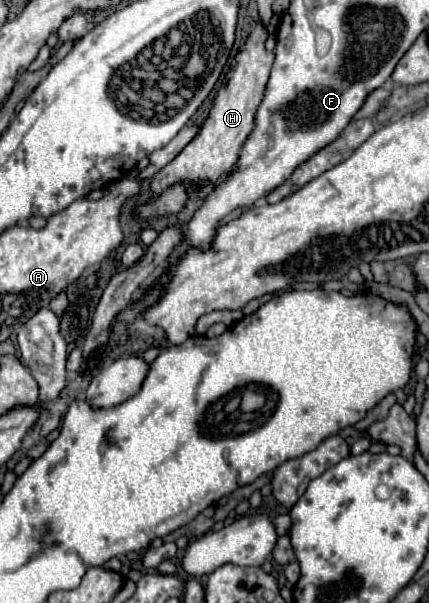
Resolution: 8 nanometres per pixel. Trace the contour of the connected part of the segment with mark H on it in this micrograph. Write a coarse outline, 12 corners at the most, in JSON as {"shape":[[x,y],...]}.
{"shape":[[264,25],[244,49],[198,137],[154,175],[218,183],[236,163],[274,63]]}

